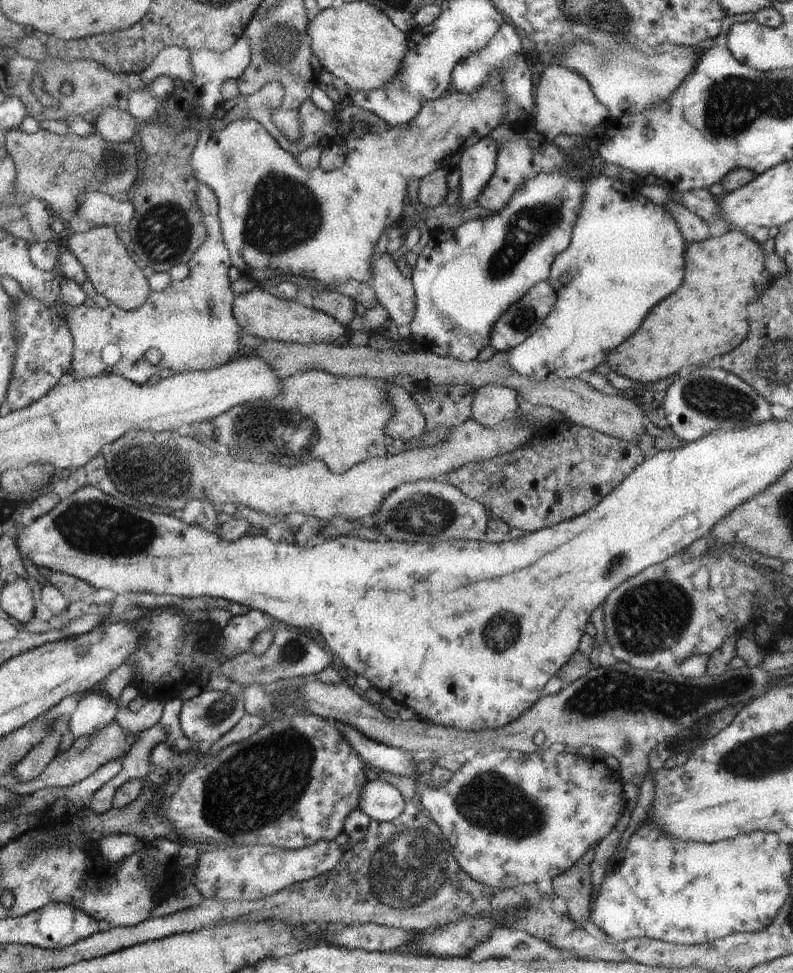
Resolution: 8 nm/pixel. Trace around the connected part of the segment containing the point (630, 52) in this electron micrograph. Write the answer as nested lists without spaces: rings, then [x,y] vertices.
[[[572,42],[560,46],[558,58],[550,65],[562,65],[562,68],[577,72],[588,82],[594,98],[606,106],[611,121],[620,120],[627,114],[646,112],[654,106],[662,106],[668,98],[680,88],[680,84],[694,72],[703,52],[692,46],[664,43],[656,46],[637,43],[632,46],[616,46],[610,50],[600,50],[588,42]]]

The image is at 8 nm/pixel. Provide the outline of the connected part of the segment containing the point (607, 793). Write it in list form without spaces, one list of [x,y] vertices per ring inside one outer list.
[[[340,720],[334,721],[334,726],[338,728],[338,732],[346,738],[346,742],[354,748],[354,752],[356,752],[358,756],[361,756],[369,767],[390,772],[390,774],[394,774],[394,776],[415,777],[418,788],[416,802],[423,809],[428,810],[430,818],[440,827],[440,830],[442,830],[444,836],[446,836],[446,840],[448,840],[448,844],[451,846],[452,856],[456,859],[458,866],[460,866],[465,873],[468,873],[474,882],[484,884],[484,886],[489,886],[490,888],[499,888],[500,890],[516,888],[516,886],[522,886],[524,884],[537,884],[538,882],[542,882],[542,880],[546,882],[546,880],[556,878],[559,874],[564,874],[564,872],[588,852],[588,848],[597,847],[598,844],[602,842],[614,826],[616,826],[626,810],[626,800],[623,792],[624,782],[621,780],[621,774],[619,770],[608,768],[602,760],[582,758],[582,756],[570,753],[559,753],[551,748],[537,750],[530,754],[524,754],[524,752],[518,752],[517,750],[497,749],[486,751],[485,753],[477,753],[472,760],[466,761],[460,770],[456,770],[452,778],[450,778],[442,788],[434,788],[427,777],[422,777],[416,772],[417,763],[410,751],[398,750],[397,748],[374,742],[374,740],[370,740],[370,738],[364,736],[364,733],[358,732],[356,728],[352,728],[350,724],[344,724],[344,722],[340,722]]]

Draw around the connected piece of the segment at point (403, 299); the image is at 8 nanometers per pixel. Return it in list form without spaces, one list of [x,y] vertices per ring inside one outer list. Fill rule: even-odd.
[[[372,252],[370,258],[372,268],[371,288],[376,298],[388,312],[389,318],[396,326],[408,325],[412,322],[416,308],[416,297],[411,278],[406,278],[396,267],[395,260],[387,252]]]

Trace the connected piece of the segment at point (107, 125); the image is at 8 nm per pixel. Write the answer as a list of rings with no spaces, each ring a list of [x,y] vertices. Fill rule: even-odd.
[[[106,108],[93,125],[105,141],[123,143],[135,141],[138,123],[130,111]]]

